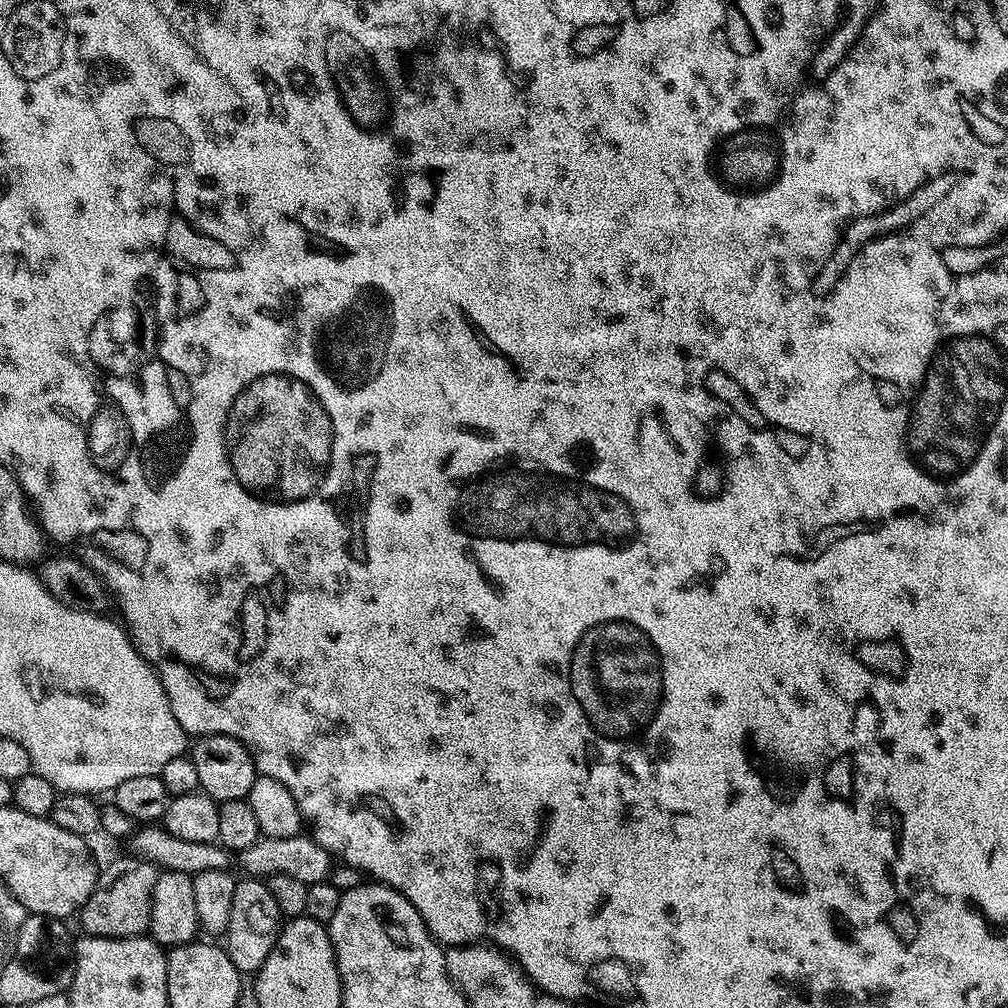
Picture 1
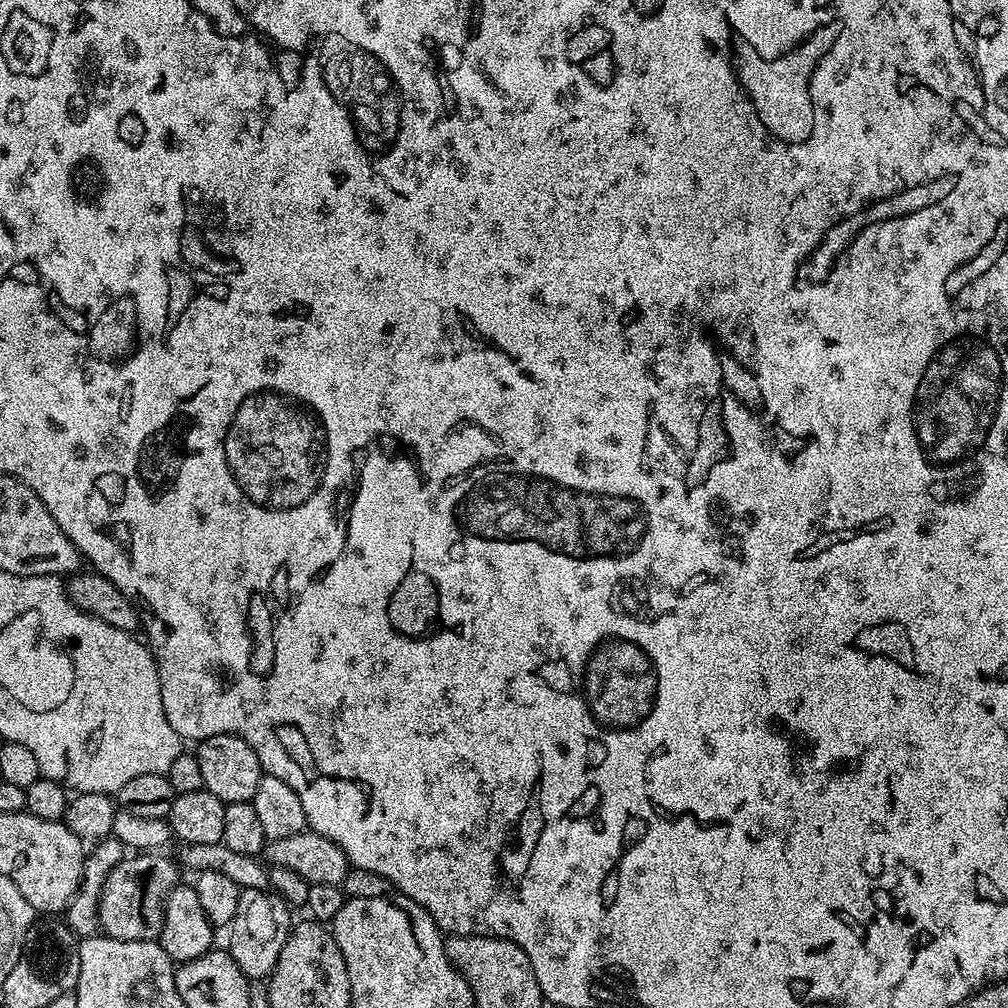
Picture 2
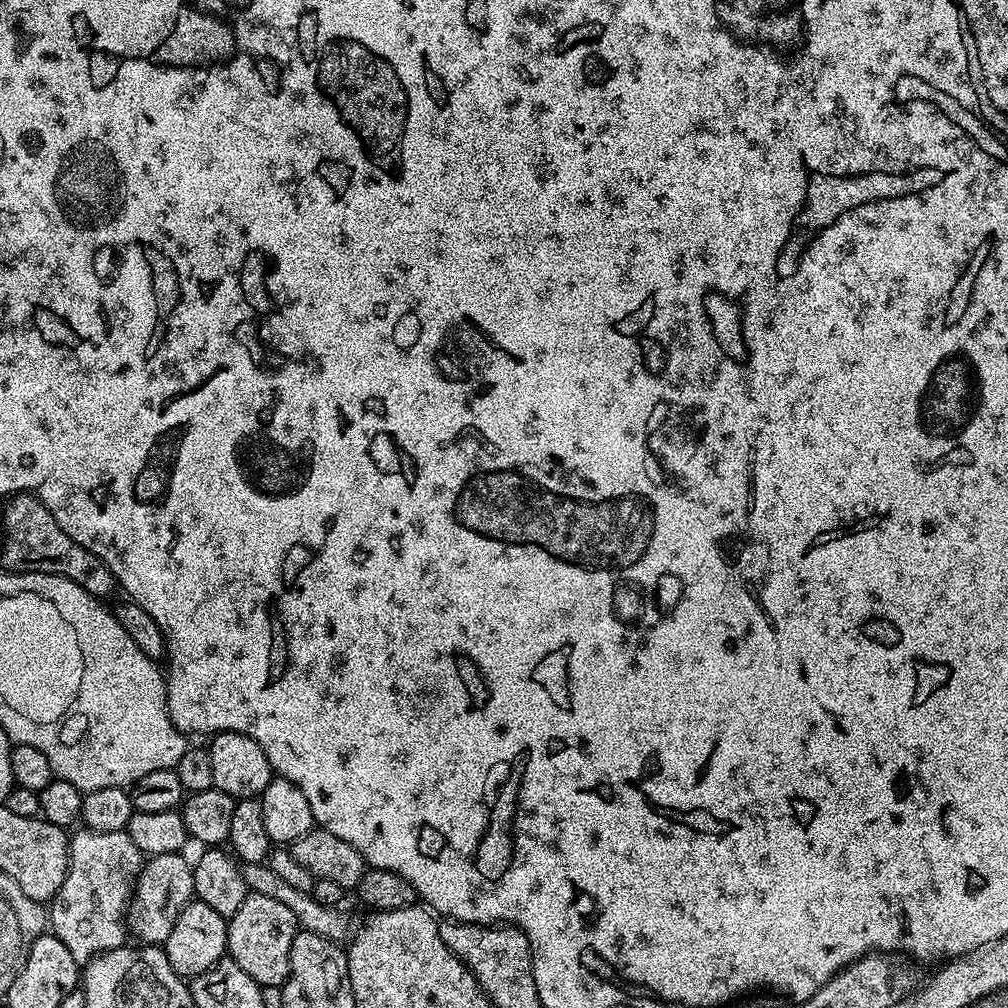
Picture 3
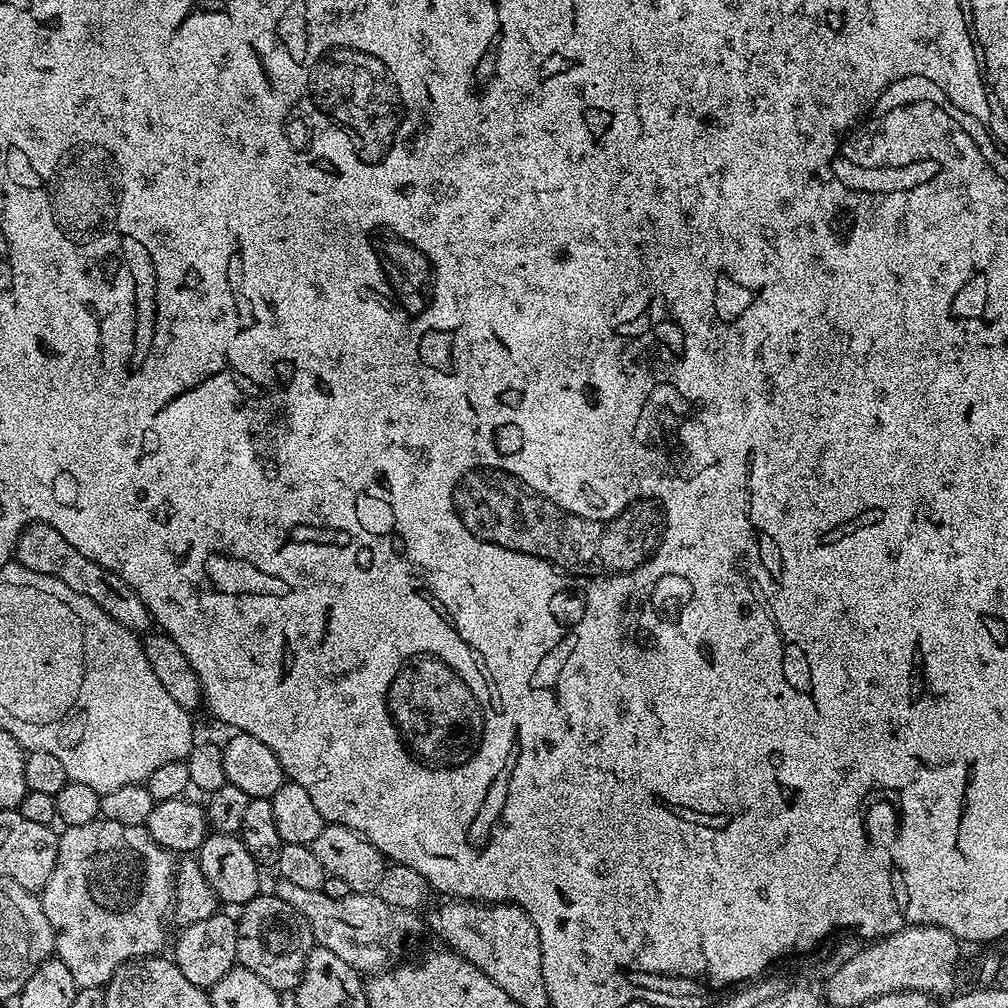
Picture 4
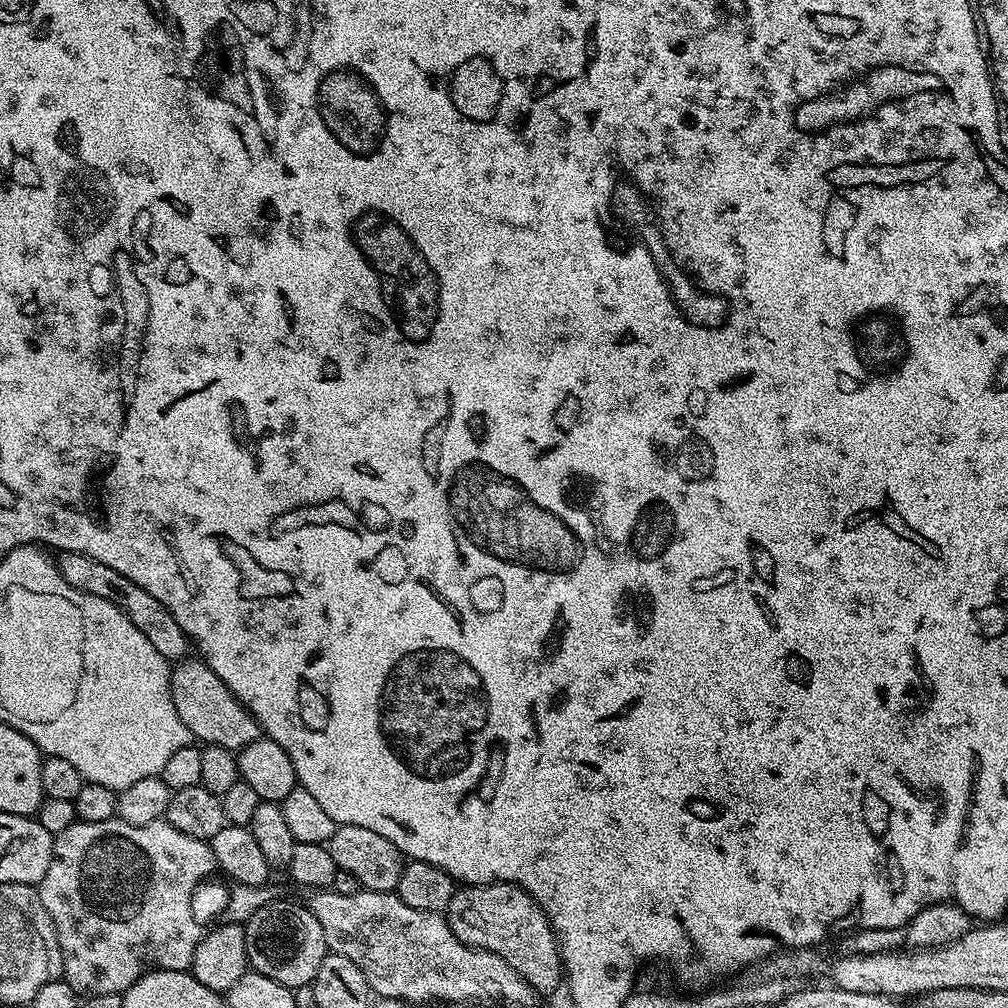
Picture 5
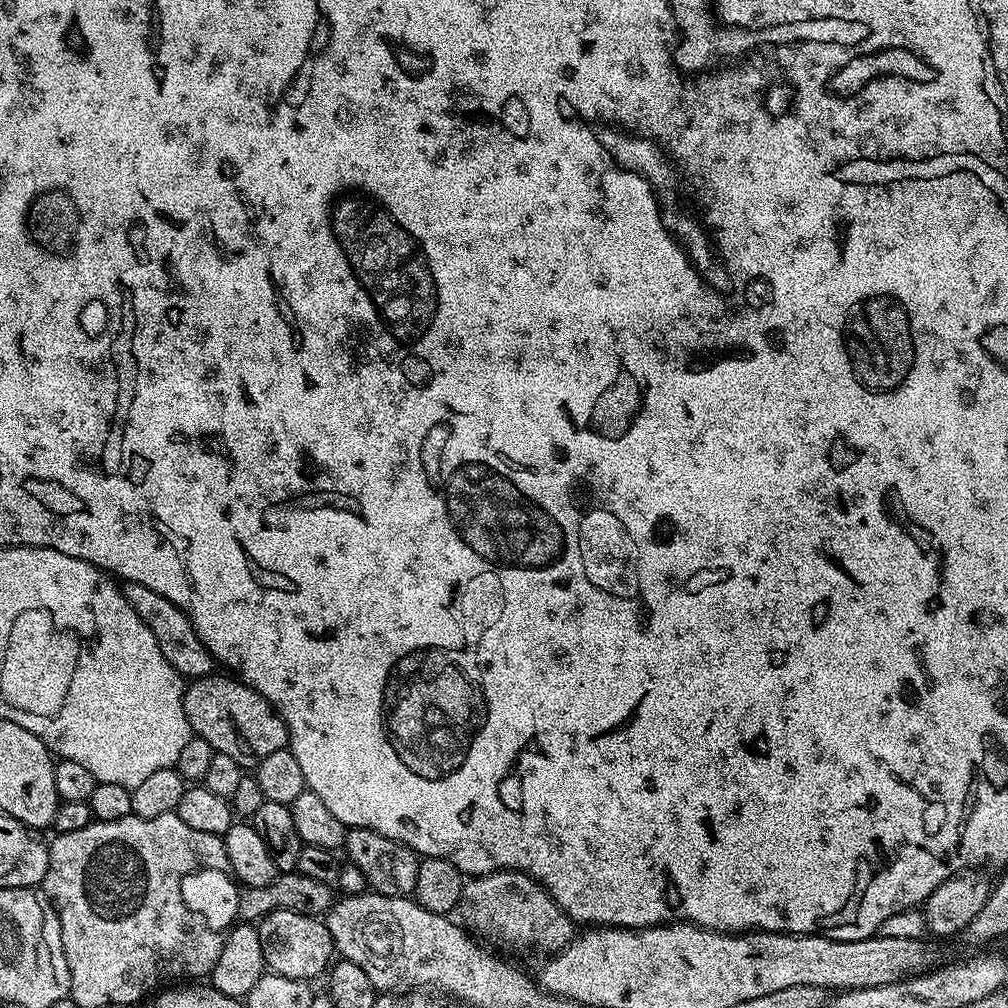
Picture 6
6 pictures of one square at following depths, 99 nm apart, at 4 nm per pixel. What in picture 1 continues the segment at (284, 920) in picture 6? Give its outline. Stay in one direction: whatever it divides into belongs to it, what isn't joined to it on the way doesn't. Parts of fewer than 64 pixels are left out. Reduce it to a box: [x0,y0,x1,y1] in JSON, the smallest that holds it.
[222,878,281,974]

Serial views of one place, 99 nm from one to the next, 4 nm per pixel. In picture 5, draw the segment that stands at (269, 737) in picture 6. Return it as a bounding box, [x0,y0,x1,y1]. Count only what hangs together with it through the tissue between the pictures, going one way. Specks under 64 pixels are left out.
[170,660,261,750]

